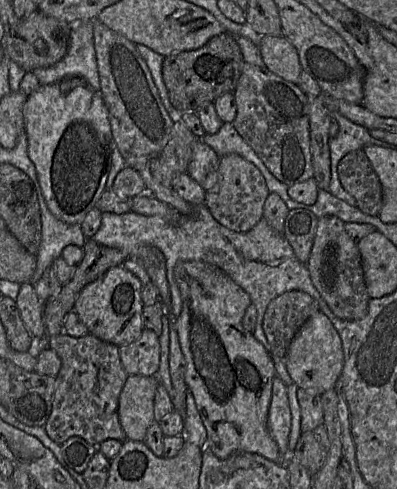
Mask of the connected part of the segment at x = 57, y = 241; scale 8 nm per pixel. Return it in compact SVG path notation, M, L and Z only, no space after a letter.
M39 182L34 185L41 214L42 238L36 257L36 270L30 282L35 284L40 280L45 269L56 260L62 257L63 249L68 245L84 246L86 237L81 226L78 224L68 224L55 217L45 202Z

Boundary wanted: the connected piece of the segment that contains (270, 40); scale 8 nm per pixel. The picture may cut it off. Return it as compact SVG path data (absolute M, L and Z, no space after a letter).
M262 36L258 48L268 71L298 85L302 67L296 48L285 36Z

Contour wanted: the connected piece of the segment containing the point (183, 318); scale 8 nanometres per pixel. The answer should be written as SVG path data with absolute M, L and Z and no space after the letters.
M203 261L178 262L174 268L174 277L182 299L182 311L176 319L176 329L186 362L185 383L194 397L207 431L205 447L222 460L237 452L247 452L282 464L278 446L267 426L272 381L275 376L273 359L242 324L244 313L251 304L249 295L220 268Z

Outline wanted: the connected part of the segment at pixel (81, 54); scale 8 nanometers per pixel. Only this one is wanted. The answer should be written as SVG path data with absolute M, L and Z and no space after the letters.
M93 21L72 26L67 54L56 64L33 70L40 85L49 85L68 77L83 78L100 91L100 77L94 46Z

